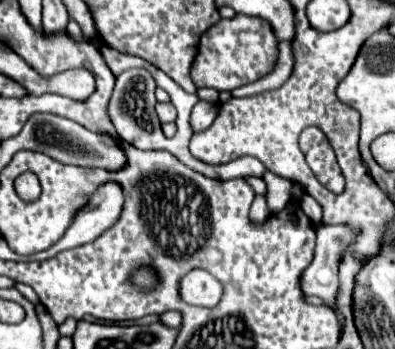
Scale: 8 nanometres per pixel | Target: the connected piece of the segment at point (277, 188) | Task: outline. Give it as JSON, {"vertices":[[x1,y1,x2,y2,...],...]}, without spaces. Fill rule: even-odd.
{"vertices":[[268,170,264,172,262,178,268,184,268,196,266,196,268,208,274,214,278,214,280,210,284,210,284,206,290,200,290,182,280,178,280,176,276,176,276,174,272,174,272,172,268,172]]}

